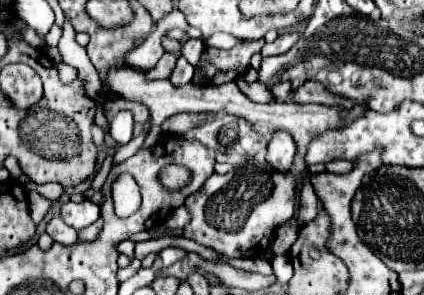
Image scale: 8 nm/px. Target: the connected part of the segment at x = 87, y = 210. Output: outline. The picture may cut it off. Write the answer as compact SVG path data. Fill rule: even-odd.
M66 202L60 208L62 220L74 230L82 230L100 218L100 206L94 202Z

